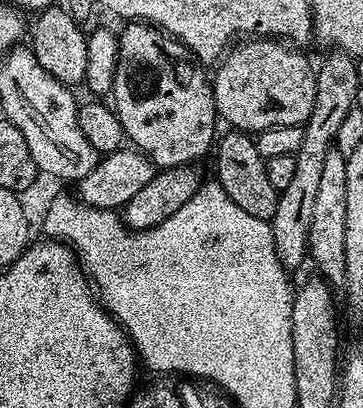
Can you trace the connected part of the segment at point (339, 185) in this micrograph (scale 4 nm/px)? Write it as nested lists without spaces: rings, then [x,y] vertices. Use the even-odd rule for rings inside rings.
[[[337,148],[329,150],[327,160],[323,163],[323,173],[315,196],[308,252],[311,262],[313,258],[314,264],[317,265],[316,273],[334,288],[345,285],[343,256],[347,240],[347,164],[346,155],[340,154],[339,150]]]

